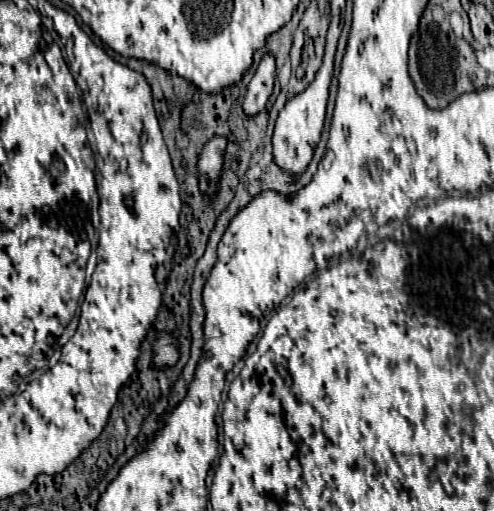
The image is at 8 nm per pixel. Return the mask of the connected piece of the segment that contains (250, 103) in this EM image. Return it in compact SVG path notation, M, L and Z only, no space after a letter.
M265 54L247 86L247 94L243 100L247 116L255 116L265 108L273 90L273 82L275 82L275 56Z

